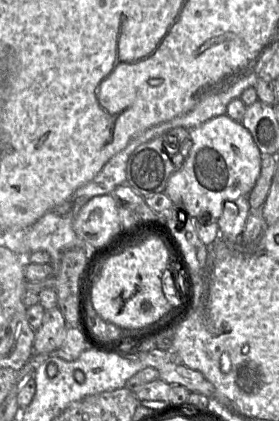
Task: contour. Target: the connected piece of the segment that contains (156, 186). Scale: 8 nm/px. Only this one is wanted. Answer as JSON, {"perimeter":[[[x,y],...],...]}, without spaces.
{"perimeter":[[[190,132],[169,141],[164,141],[166,137],[167,133],[138,146],[127,162],[127,184],[144,198],[165,191],[170,176],[181,168],[192,147]]]}

